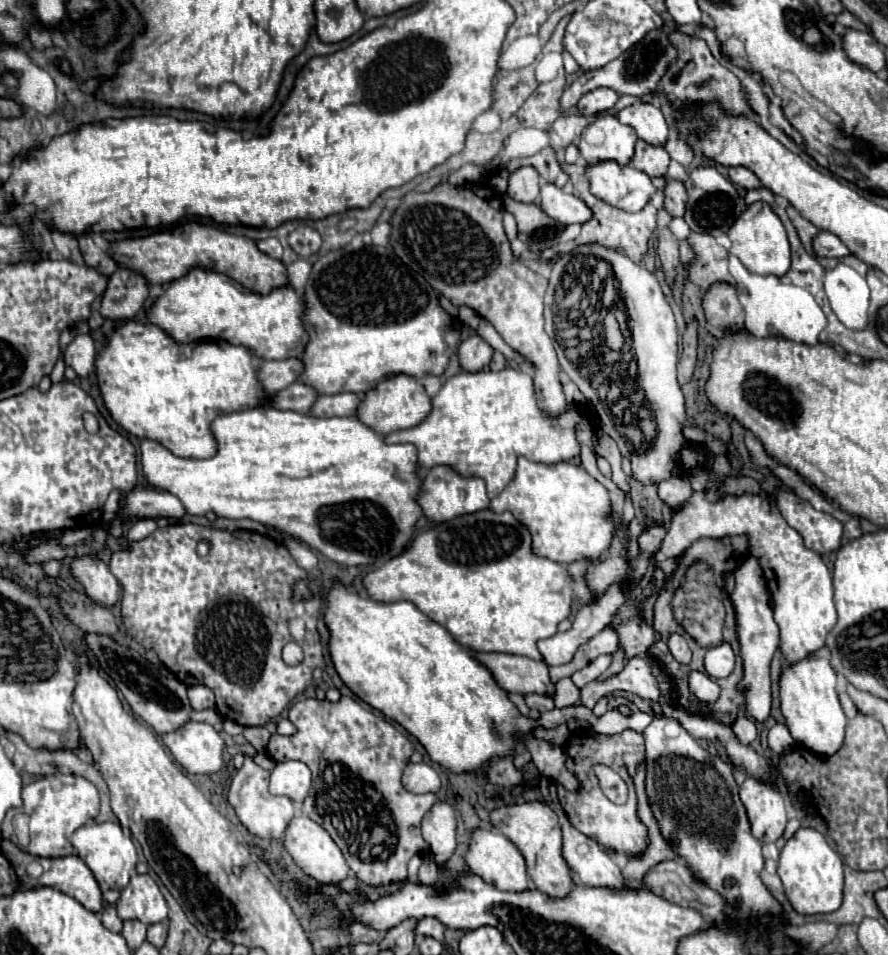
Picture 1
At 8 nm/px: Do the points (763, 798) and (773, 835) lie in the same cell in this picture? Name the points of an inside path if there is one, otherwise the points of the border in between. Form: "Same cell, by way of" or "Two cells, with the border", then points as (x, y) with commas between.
Same cell, by way of (773, 816)

